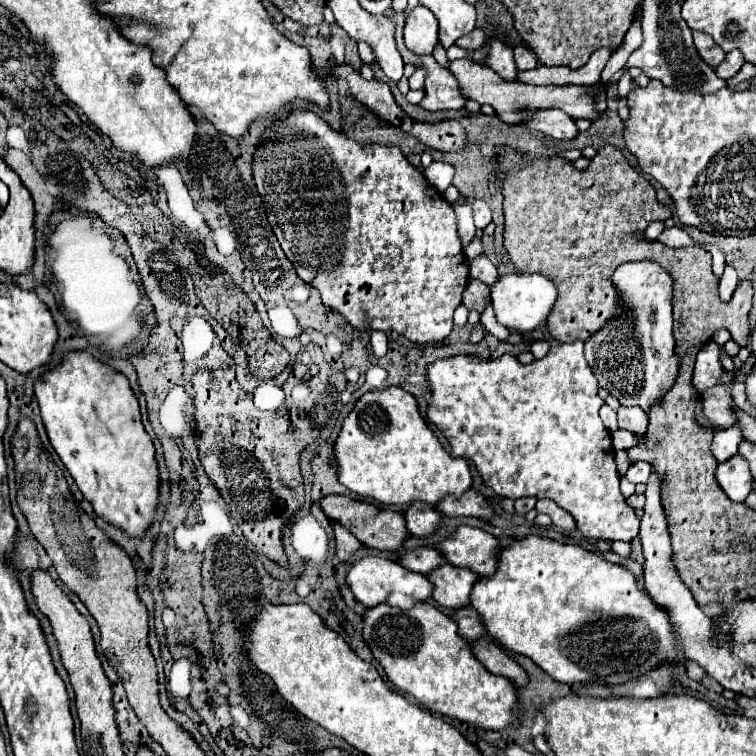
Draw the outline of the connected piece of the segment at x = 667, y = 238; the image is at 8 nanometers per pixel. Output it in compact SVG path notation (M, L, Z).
M678 226L664 229L657 240L662 242L662 244L666 244L666 246L672 246L672 248L694 246L694 242L692 242L692 238L688 236L688 232L682 230L682 228L678 228Z

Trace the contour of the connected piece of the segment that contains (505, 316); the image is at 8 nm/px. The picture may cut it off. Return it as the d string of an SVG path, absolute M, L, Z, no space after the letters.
M508 274L492 284L492 308L502 326L512 332L532 332L542 326L556 302L556 288L542 274Z

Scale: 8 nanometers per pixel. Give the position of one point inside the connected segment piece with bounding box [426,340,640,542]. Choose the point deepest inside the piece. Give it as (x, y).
(533, 429)

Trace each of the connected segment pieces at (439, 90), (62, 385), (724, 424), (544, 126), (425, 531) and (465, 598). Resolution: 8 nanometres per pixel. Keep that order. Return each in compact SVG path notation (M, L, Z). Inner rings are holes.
M392 8L386 10L386 14L394 16L396 24L396 46L402 54L404 64L414 64L426 70L426 84L424 84L424 98L420 102L426 110L462 110L466 98L460 94L456 78L448 72L448 68L440 66L432 56L418 56L410 52L402 38L402 24L404 24L404 12L396 12Z
M68 352L56 368L34 380L34 394L52 448L76 480L84 498L94 506L94 512L130 536L142 534L156 514L160 478L154 458L154 444L140 422L138 400L128 378L122 372L116 372L112 366L102 364L90 352Z
M716 384L702 392L702 412L712 422L712 430L724 430L734 424L732 392L726 384Z
M562 110L532 112L532 118L528 122L524 122L522 126L530 128L530 130L540 130L556 140L572 140L578 136L576 122Z
M412 502L408 506L408 510L404 512L404 518L406 518L406 528L408 528L408 532L412 536L426 538L436 530L436 526L440 524L442 516L432 504Z
M448 562L434 568L430 574L426 574L426 578L434 586L432 590L434 602L450 610L462 608L470 602L470 590L478 580L478 576L472 574L472 570L456 568L456 566L450 566Z

